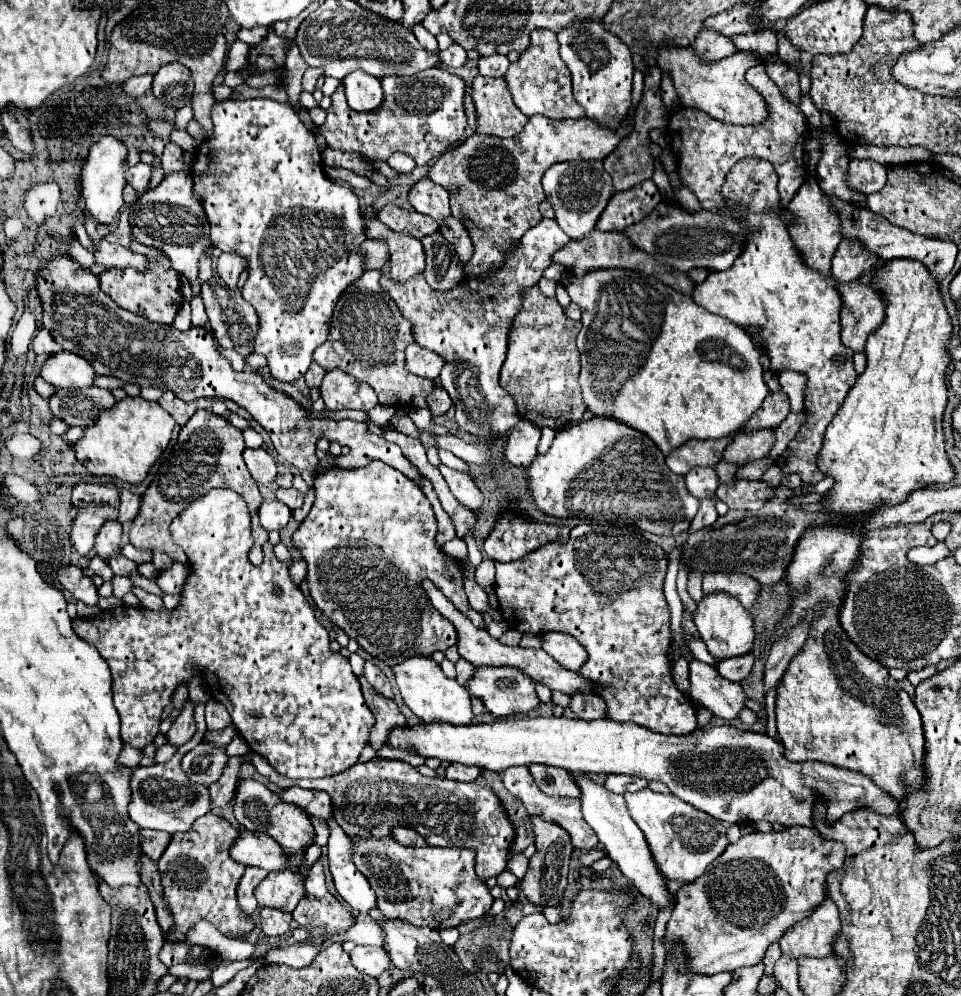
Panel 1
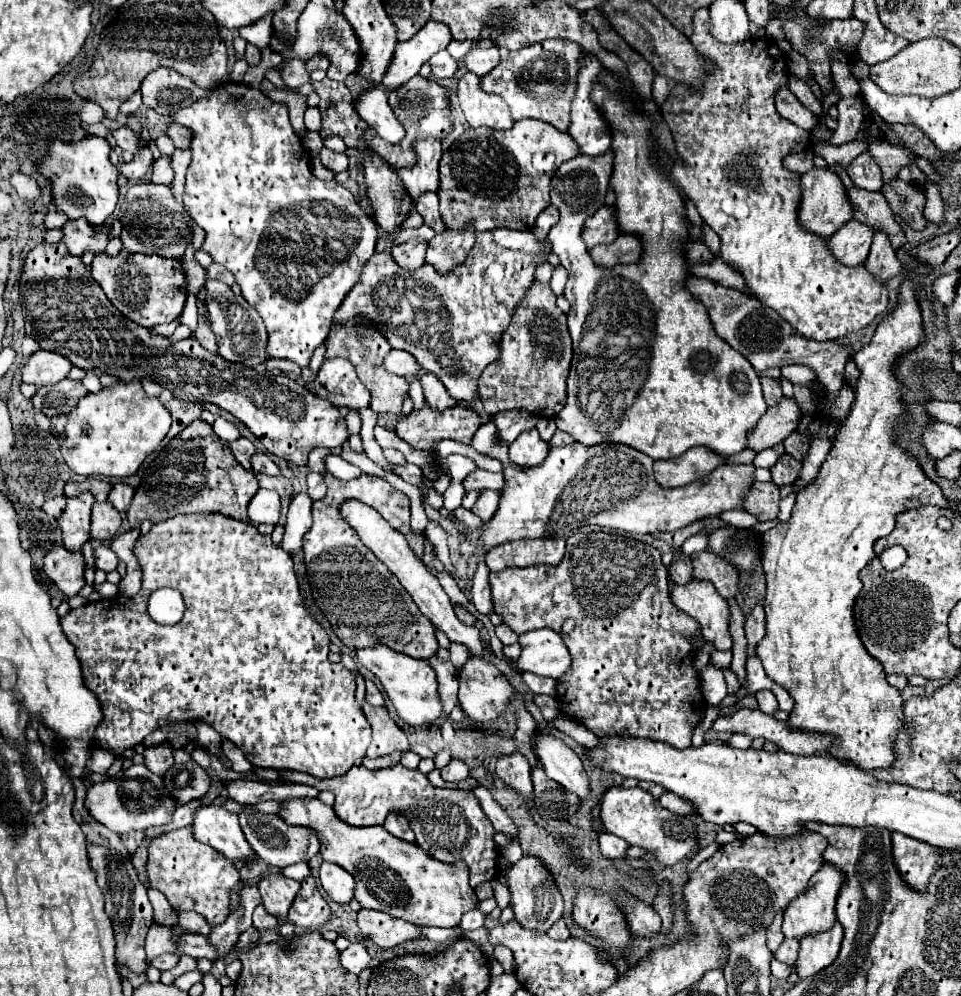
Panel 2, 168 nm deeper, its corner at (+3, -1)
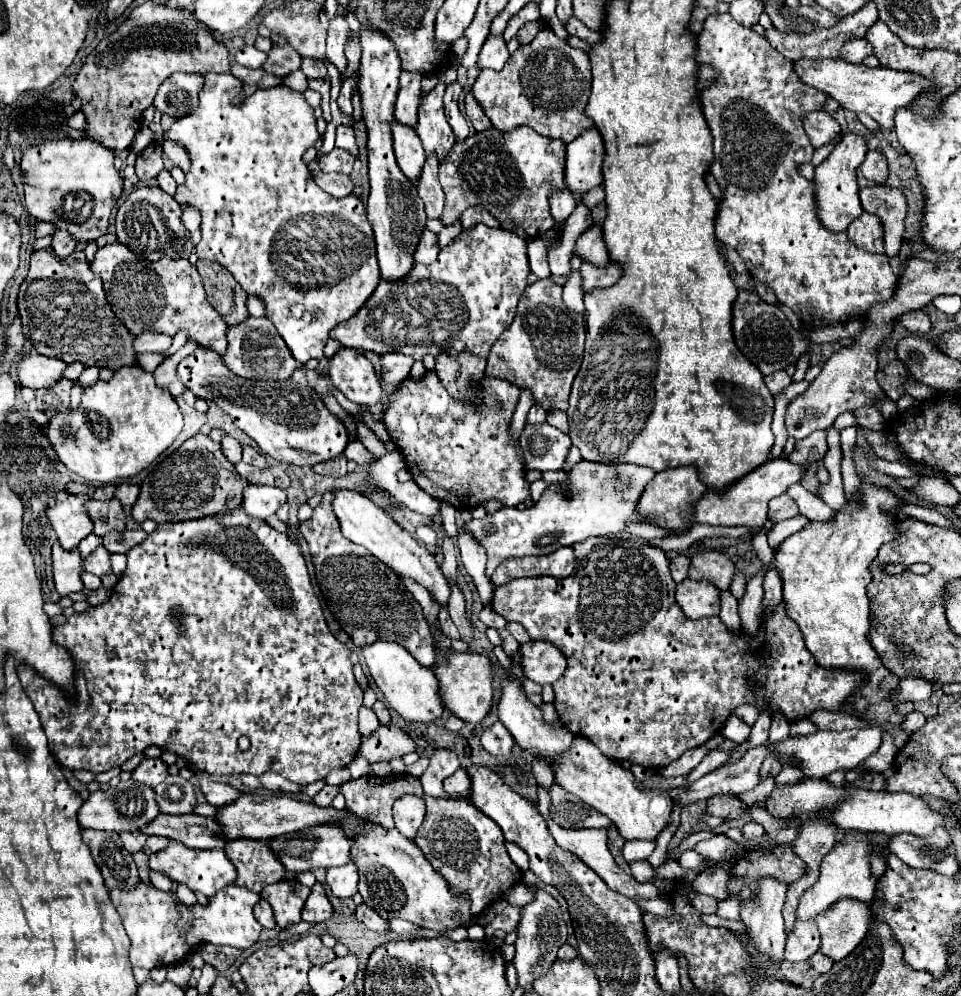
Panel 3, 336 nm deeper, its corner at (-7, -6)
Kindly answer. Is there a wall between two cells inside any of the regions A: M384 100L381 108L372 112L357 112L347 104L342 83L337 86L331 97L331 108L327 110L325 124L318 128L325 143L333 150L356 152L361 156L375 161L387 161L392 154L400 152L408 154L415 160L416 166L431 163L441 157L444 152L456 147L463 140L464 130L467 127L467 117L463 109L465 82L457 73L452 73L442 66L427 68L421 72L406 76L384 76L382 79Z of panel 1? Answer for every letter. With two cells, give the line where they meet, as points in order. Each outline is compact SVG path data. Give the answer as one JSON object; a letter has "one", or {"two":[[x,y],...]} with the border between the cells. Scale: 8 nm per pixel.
{"A":"one"}

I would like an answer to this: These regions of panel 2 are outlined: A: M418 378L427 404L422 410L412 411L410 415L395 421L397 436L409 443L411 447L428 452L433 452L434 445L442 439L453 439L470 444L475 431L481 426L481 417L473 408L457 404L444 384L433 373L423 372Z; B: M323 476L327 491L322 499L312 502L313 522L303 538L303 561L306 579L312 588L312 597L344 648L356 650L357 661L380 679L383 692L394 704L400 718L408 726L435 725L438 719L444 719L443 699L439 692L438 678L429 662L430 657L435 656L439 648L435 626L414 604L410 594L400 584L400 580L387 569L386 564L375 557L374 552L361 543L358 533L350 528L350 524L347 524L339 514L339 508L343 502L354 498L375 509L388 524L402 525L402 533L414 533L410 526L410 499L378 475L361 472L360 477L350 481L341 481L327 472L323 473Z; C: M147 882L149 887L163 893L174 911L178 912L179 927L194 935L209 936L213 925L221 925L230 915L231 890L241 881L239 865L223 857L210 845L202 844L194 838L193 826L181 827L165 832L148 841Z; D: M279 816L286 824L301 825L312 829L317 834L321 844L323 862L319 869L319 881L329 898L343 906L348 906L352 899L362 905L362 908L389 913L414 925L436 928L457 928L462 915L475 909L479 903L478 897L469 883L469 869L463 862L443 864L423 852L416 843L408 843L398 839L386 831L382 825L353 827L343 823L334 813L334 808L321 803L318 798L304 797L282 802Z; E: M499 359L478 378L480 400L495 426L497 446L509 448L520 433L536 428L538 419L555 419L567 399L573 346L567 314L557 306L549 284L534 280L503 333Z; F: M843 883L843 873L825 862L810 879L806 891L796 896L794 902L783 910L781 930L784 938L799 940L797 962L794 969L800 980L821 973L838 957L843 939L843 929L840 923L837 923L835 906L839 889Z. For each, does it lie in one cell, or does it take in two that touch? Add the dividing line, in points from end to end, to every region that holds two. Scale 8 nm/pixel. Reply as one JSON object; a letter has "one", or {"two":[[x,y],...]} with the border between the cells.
{"A":{"two":[[427,404],[438,410],[456,405]]},"B":{"two":[[356,650],[380,643],[415,659],[428,660]]},"C":{"two":[[178,912],[193,910],[201,914],[212,926]]},"D":{"two":[[323,861],[339,864],[353,878],[355,897]]},"E":{"two":[[492,416],[498,412],[515,408],[527,410],[539,417]]},"F":{"two":[[836,923],[823,932],[808,934],[799,940]]}}

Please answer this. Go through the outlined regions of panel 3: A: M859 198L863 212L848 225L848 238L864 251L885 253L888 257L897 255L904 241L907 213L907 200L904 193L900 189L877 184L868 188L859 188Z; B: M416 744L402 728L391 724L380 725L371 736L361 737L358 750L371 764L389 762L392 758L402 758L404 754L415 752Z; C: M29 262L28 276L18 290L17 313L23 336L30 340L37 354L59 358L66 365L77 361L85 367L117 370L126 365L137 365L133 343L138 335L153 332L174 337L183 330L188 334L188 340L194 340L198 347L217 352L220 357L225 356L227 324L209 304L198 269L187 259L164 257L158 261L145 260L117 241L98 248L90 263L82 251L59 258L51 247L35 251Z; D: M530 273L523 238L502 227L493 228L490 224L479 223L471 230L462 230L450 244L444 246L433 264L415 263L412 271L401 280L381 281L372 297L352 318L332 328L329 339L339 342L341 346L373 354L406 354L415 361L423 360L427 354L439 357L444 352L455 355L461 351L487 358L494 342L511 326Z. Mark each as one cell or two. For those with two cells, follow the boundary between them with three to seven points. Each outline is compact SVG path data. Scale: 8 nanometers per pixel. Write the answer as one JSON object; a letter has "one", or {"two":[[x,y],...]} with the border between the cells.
{"A":{"two":[[863,211],[873,213],[881,221],[883,228],[882,245],[885,252]]},"B":"one","C":{"two":[[90,263],[90,269],[101,280],[105,298],[113,314],[134,337]]},"D":"one"}

